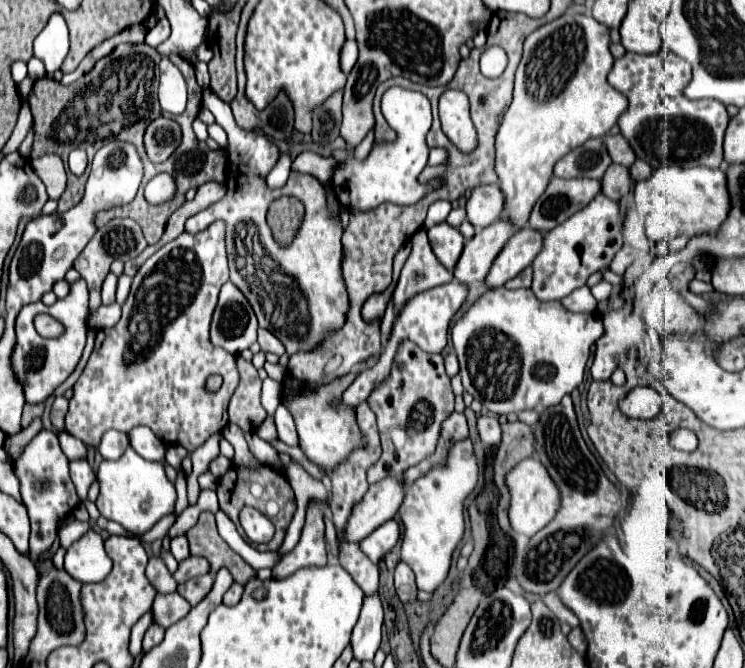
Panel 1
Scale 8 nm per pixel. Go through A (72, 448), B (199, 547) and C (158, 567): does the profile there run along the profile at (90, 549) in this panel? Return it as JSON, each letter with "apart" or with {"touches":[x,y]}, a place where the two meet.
{"A":"apart","B":"apart","C":"apart"}

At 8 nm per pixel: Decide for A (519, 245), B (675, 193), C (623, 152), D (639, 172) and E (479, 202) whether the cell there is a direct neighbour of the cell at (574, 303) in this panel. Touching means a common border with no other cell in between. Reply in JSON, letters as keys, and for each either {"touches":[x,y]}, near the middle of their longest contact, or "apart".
{"A":"apart","B":"apart","C":"apart","D":"apart","E":"apart"}

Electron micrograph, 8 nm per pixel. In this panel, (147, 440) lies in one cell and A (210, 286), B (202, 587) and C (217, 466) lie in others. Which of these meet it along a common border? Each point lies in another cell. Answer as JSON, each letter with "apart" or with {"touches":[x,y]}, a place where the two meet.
{"A":{"touches":[150,430]},"B":"apart","C":"apart"}

